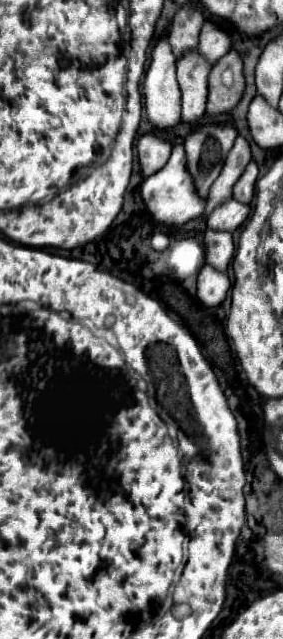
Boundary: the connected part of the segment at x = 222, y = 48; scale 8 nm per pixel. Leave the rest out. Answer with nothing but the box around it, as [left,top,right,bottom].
[196,21,230,65]

